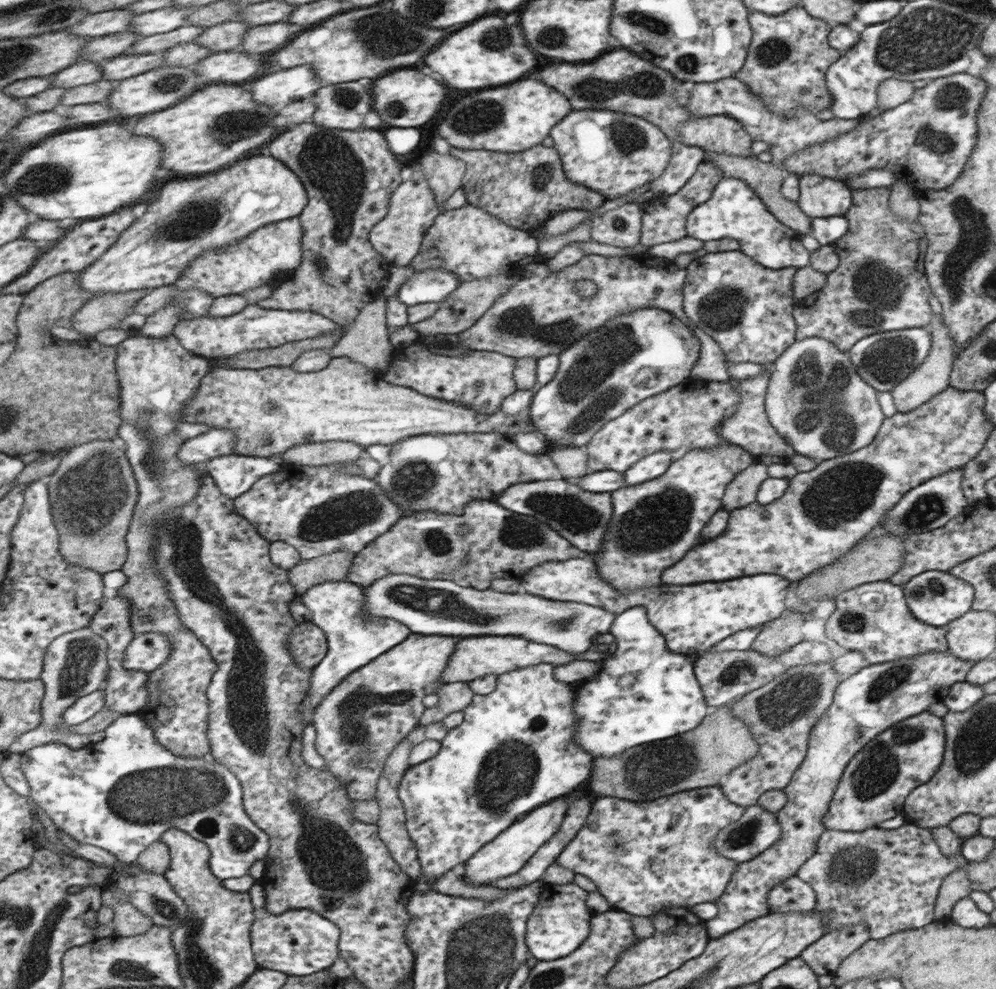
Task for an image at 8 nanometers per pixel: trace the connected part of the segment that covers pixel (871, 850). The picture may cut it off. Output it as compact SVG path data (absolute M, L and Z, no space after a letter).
M906 822L891 830L880 827L862 831L826 830L817 843L817 852L801 866L796 875L816 891L817 909L814 913L821 914L825 920L827 933L866 924L872 938L879 940L902 930L921 929L934 922L934 900L942 880L968 863L961 853L950 856L942 854L934 842L931 829Z

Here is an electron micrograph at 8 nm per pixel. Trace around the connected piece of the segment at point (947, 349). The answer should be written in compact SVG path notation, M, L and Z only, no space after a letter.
M933 314L931 319L933 331L932 348L930 354L923 364L914 369L904 381L899 382L892 390L893 401L897 412L907 413L925 402L928 402L933 396L950 387L949 378L953 369L953 362L957 353L957 344L954 342L949 328L943 321L943 315Z

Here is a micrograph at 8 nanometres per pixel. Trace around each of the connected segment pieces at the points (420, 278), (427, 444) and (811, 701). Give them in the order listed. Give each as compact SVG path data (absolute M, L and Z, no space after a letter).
M440 268L418 271L416 276L410 277L401 286L396 295L399 301L406 303L408 307L425 302L441 302L459 288L461 283L456 274Z
M458 433L458 434L419 434L417 437L408 437L402 441L395 442L393 444L393 450L390 461L385 465L382 465L378 475L376 476L375 482L385 491L385 495L388 495L398 507L402 508L402 516L407 517L408 515L422 511L438 511L442 514L455 514L461 515L465 512L465 506L474 500L494 500L496 501L502 493L507 489L512 488L514 485L524 484L530 481L552 481L556 478L561 479L561 472L558 471L557 464L550 459L547 454L544 455L532 455L528 451L522 450L517 446L517 443L512 440L511 437L503 435L502 433Z
M805 664L804 666L793 666L774 680L756 690L746 693L732 704L728 704L734 717L740 719L748 725L754 734L760 748L760 753L756 757L738 765L720 783L721 790L725 791L727 797L740 806L752 806L756 804L761 794L767 790L784 789L790 782L792 775L805 759L809 734L811 728L820 720L820 717L832 704L836 690L845 675L832 668L831 664Z

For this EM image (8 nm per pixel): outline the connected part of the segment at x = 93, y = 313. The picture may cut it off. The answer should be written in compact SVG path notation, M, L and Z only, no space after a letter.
M153 289L104 293L92 296L73 317L73 328L88 335L95 335L108 328L119 328L120 322L135 313L135 306Z

